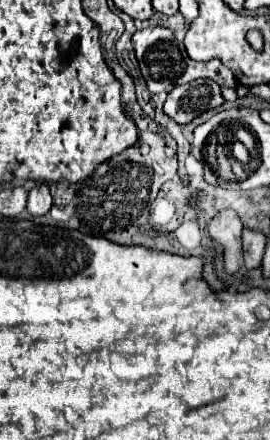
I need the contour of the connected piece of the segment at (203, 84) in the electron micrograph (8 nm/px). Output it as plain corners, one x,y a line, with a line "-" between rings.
195,79
183,87
175,87
175,91
167,95
163,111
173,121
183,125
207,109
219,107
221,103
221,87
213,79

